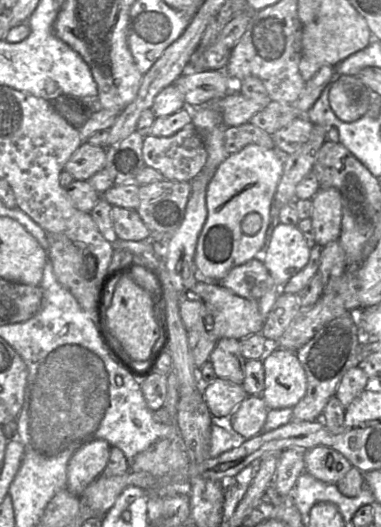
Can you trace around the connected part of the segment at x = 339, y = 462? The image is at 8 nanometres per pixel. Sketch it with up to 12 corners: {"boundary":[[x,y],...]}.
{"boundary":[[318,445],[304,455],[305,472],[337,484],[353,467]]}

